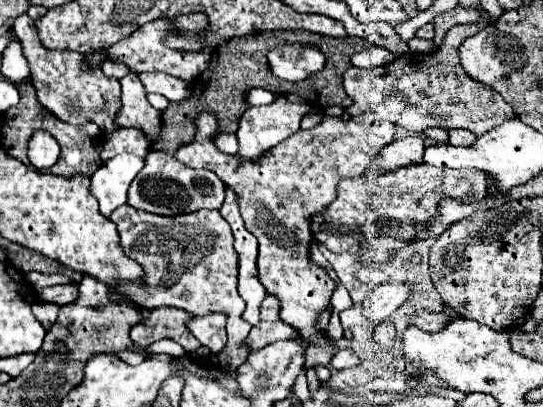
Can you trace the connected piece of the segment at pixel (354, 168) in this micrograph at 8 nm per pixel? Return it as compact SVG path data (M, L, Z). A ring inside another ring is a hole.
M199 113L195 119L197 125L197 139L191 145L185 145L175 153L179 161L183 161L187 167L193 169L211 169L231 191L235 191L237 201L239 201L239 211L241 217L247 225L247 229L257 237L259 241L259 281L263 283L265 289L271 289L281 301L283 301L283 311L281 311L281 321L293 325L313 347L323 347L331 349L327 343L327 335L323 331L315 329L315 317L325 309L331 301L335 283L329 279L327 271L319 265L315 265L309 259L309 241L311 241L311 219L327 209L331 201L337 197L337 183L341 179L351 179L359 177L365 173L365 169L373 163L375 155L393 141L395 127L391 123L355 123L355 121L343 121L341 117L323 117L319 125L315 125L309 131L299 131L291 135L283 145L277 145L263 157L263 161L251 163L251 161L239 161L235 155L225 155L217 151L215 143L211 141L211 135L217 131L217 121L211 113Z

